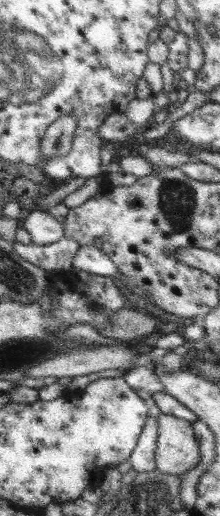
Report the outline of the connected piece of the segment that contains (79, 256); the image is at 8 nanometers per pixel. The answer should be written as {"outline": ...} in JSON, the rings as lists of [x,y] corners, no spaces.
{"outline":[[[84,246],[76,250],[76,256],[72,260],[72,268],[87,271],[104,277],[117,278],[120,275],[116,264],[98,247]]]}

